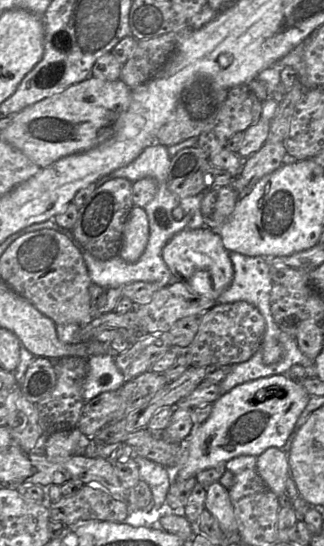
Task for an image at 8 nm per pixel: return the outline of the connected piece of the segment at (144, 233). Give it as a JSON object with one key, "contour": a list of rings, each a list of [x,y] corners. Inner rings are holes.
{"contour":[[[134,206],[125,224],[120,257],[128,263],[137,262],[149,240],[149,220],[145,208]]]}

